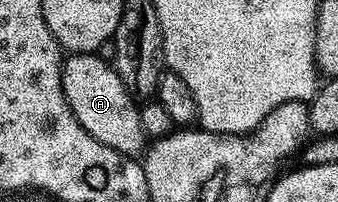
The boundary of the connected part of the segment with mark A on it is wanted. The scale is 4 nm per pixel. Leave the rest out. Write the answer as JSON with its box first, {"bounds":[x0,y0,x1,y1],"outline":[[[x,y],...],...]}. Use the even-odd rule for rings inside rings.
{"bounds":[62,53,148,157],"outline":[[[98,53],[65,56],[62,65],[62,88],[64,97],[80,125],[96,141],[116,149],[121,155],[138,157],[143,154],[148,140],[144,129],[140,129],[139,104],[135,96],[124,85],[117,71]]]}

